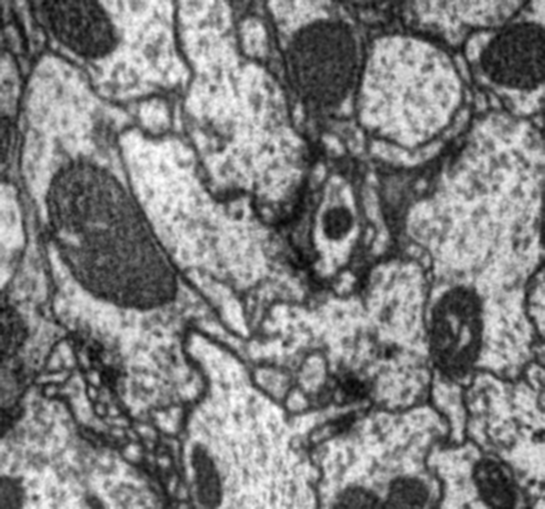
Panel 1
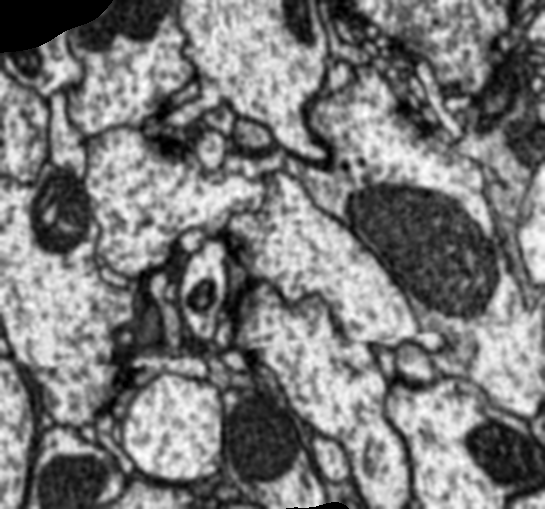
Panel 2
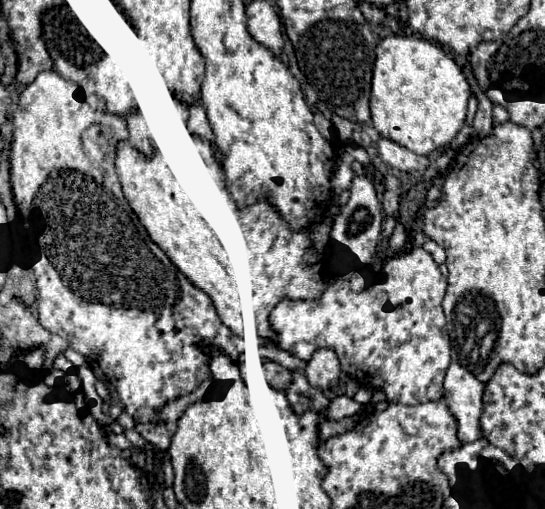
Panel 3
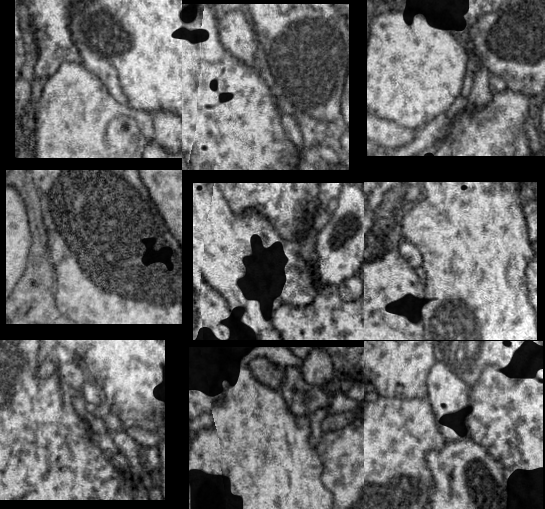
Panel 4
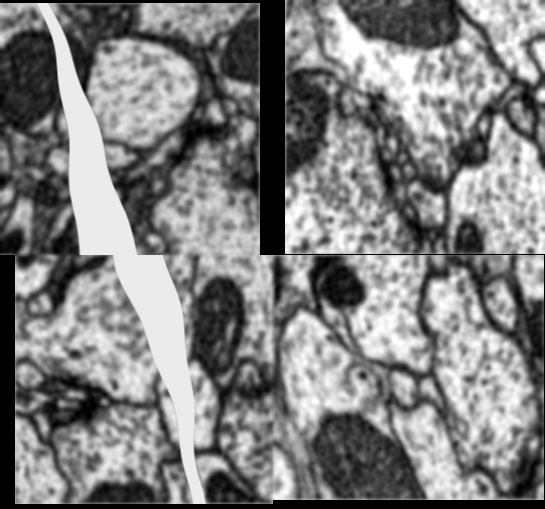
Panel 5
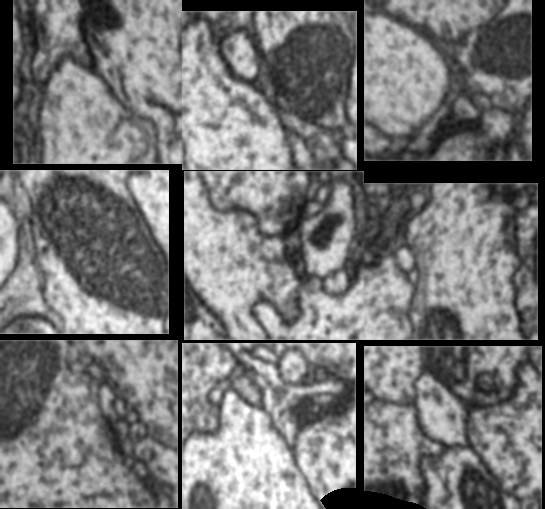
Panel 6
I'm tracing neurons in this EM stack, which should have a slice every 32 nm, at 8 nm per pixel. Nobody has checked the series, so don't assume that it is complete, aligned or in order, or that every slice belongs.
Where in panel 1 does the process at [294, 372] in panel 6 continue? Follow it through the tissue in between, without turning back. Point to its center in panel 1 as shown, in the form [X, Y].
[313, 373]

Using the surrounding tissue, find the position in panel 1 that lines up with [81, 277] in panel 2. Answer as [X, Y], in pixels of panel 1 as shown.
[448, 258]

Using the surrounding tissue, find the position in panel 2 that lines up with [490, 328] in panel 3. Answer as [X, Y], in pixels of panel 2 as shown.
[44, 214]

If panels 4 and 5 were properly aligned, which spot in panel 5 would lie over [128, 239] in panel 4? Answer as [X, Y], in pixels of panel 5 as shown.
[386, 490]

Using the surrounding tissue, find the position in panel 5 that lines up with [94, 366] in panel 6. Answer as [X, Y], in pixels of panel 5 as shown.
[369, 105]

